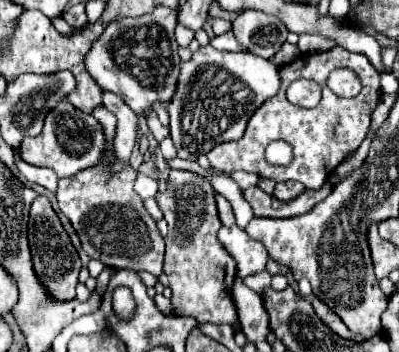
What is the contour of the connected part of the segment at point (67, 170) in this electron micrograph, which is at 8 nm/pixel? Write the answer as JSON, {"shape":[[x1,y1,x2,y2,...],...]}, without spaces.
{"shape":[[69,101,59,103,59,107,51,109,45,119,45,127,37,137,23,139,19,147,19,155,25,163,35,167,51,167,59,177,73,177,79,171,95,167,105,149,105,133,99,121,93,115,87,115,73,107]]}

